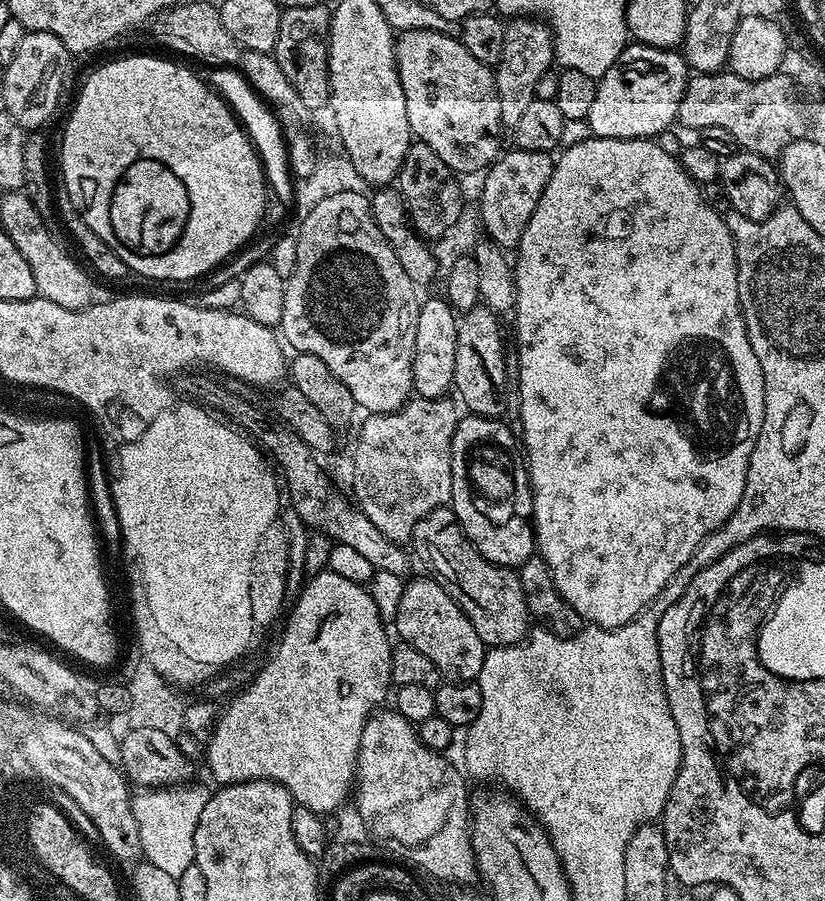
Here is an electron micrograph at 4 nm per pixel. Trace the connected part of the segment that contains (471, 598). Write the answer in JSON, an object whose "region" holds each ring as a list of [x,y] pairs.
{"region":[[[451,507],[430,510],[418,526],[414,526],[412,540],[428,544],[428,560],[437,577],[446,585],[454,602],[470,618],[470,626],[478,630],[478,638],[488,648],[510,648],[529,635],[530,617],[526,598],[522,594],[519,575],[511,567],[495,564],[468,541]]]}

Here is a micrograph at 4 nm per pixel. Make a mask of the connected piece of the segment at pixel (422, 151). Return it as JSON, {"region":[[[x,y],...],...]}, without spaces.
{"region":[[[413,142],[406,150],[406,158],[398,177],[398,191],[399,194],[406,194],[404,202],[410,202],[410,206],[414,208],[407,212],[414,214],[413,220],[418,220],[410,222],[412,227],[422,230],[422,236],[429,242],[442,239],[459,222],[460,215],[464,212],[464,192],[456,180],[459,180],[457,173],[446,162],[442,162],[430,146]]]}

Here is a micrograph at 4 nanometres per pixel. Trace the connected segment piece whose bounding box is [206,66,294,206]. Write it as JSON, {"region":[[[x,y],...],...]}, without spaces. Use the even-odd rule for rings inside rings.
{"region":[[[230,66],[215,67],[209,76],[207,83],[212,90],[220,95],[233,111],[233,115],[240,121],[247,132],[250,141],[256,148],[257,156],[264,168],[265,183],[269,191],[274,192],[277,200],[287,206],[294,203],[294,177],[291,173],[291,162],[287,150],[287,141],[283,127],[280,125],[272,108],[263,100],[259,93],[255,92],[242,72]]]}

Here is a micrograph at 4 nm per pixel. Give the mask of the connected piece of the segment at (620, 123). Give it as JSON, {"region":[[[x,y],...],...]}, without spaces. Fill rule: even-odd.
{"region":[[[629,43],[622,50],[622,54],[618,54],[618,58],[614,62],[614,66],[610,66],[610,70],[606,70],[606,74],[601,76],[597,85],[596,93],[594,94],[594,103],[590,105],[590,114],[586,121],[586,127],[589,128],[589,133],[592,136],[601,136],[602,138],[622,138],[623,140],[647,140],[649,138],[659,137],[659,132],[664,132],[673,123],[677,123],[680,115],[680,103],[682,102],[682,94],[686,90],[690,79],[689,63],[684,60],[683,55],[679,51],[670,48],[651,48],[645,44]]]}

